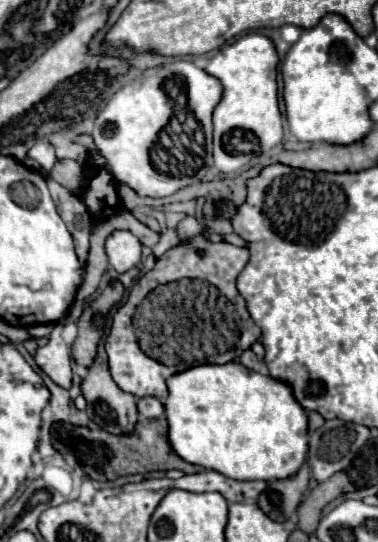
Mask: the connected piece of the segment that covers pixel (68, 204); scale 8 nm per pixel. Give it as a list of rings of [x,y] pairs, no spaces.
[[[25,158],[21,160],[21,164],[25,164],[29,170],[37,172],[45,182],[47,188],[57,204],[57,212],[63,218],[63,222],[67,224],[73,240],[75,240],[75,250],[79,254],[79,258],[85,262],[87,254],[89,254],[89,236],[91,236],[91,216],[85,210],[85,206],[81,204],[81,200],[77,198],[77,194],[69,192],[67,188],[63,188],[61,184],[57,184],[51,174],[47,170],[43,170],[35,160]]]

